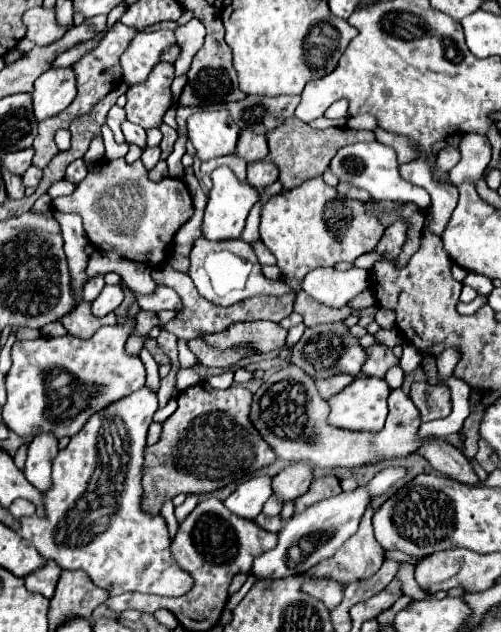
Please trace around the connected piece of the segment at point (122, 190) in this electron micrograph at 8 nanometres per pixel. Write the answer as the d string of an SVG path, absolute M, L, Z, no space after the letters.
M124 158L104 160L100 172L88 172L70 196L54 198L52 206L58 212L80 214L86 236L98 250L116 252L122 258L148 266L158 266L166 260L166 242L194 214L190 192L182 180L152 182L142 160L128 164Z

